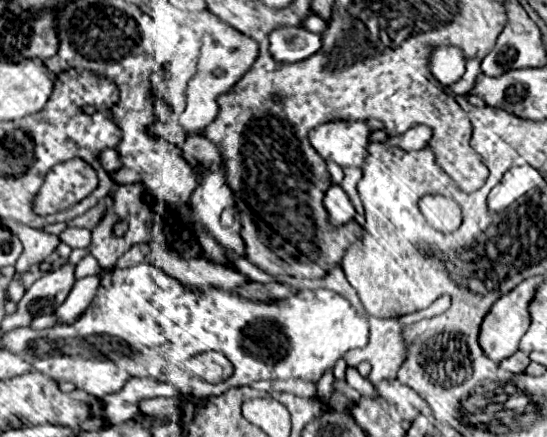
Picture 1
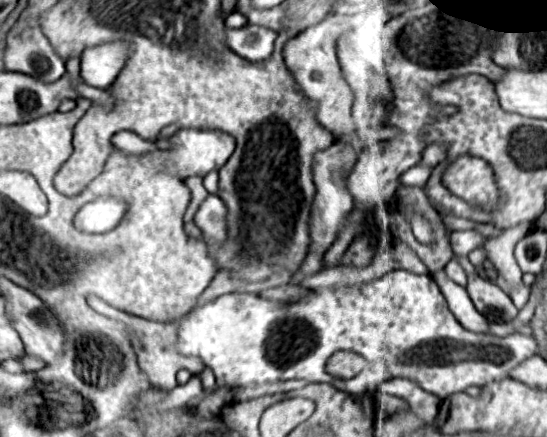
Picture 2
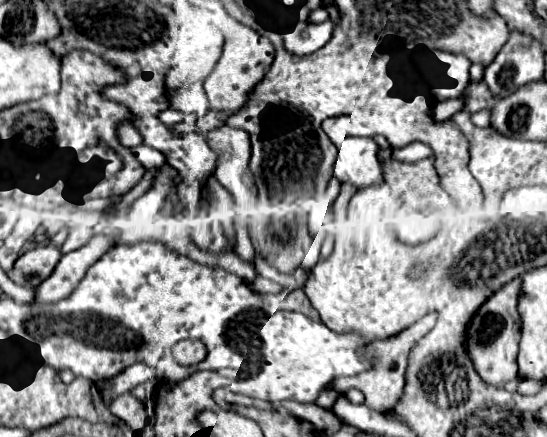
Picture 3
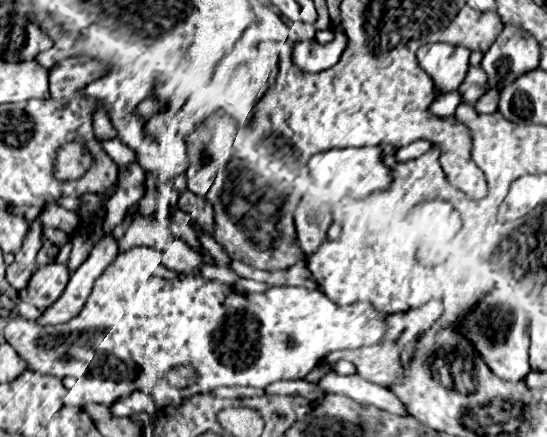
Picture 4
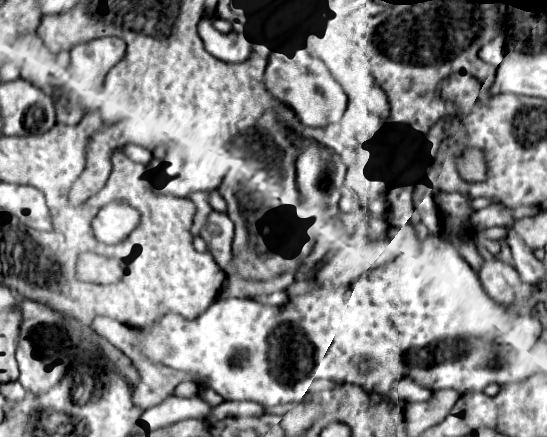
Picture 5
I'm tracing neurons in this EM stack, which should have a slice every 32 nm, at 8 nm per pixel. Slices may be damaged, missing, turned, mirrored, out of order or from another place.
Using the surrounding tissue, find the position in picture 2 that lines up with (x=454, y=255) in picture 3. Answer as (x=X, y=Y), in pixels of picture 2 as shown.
(x=64, y=250)

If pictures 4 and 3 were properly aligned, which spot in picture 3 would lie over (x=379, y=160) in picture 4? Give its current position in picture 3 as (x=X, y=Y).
(x=377, y=155)

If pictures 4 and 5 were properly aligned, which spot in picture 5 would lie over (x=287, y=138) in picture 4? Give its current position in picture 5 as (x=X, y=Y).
(x=241, y=130)

